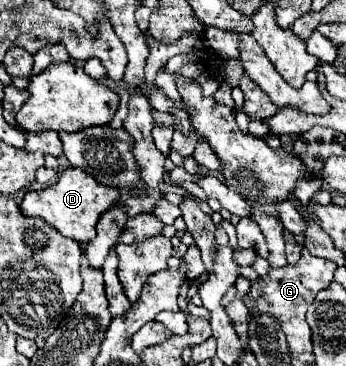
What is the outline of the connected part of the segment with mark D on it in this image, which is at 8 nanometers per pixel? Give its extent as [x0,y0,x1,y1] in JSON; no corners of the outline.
[20,167,120,243]

